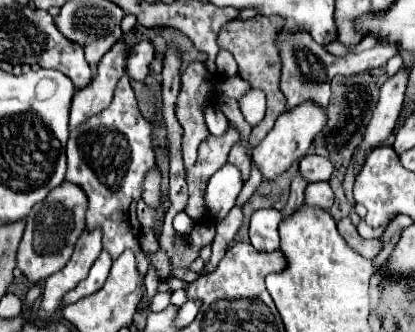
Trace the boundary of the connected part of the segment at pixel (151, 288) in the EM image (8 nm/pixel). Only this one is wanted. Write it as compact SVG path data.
M151 265L149 266L148 272L145 275L144 284L146 287L146 292L148 294L148 298L144 306L149 306L154 295L157 292L157 287L159 284L159 281L157 280L157 277L155 275L155 269Z

